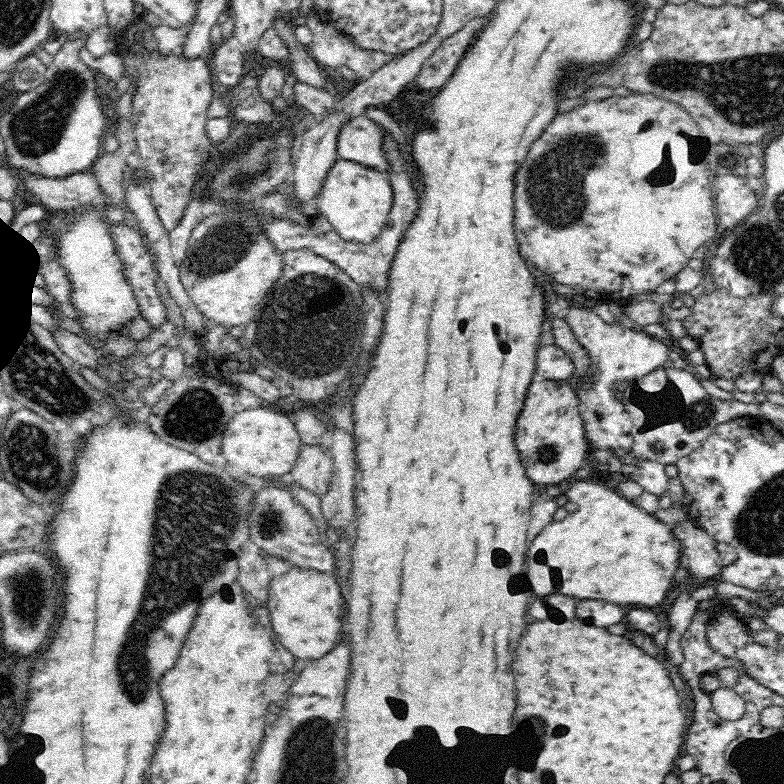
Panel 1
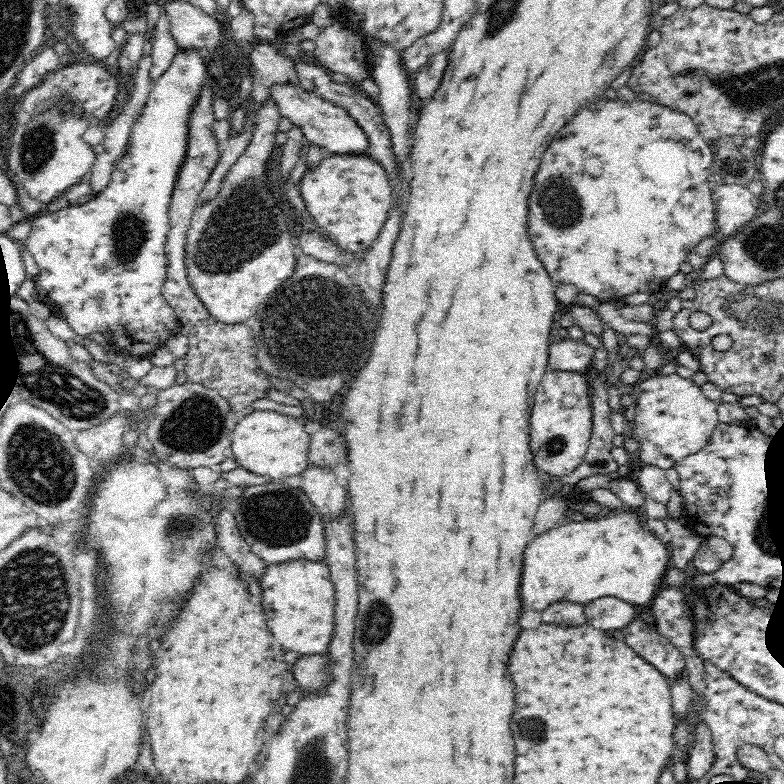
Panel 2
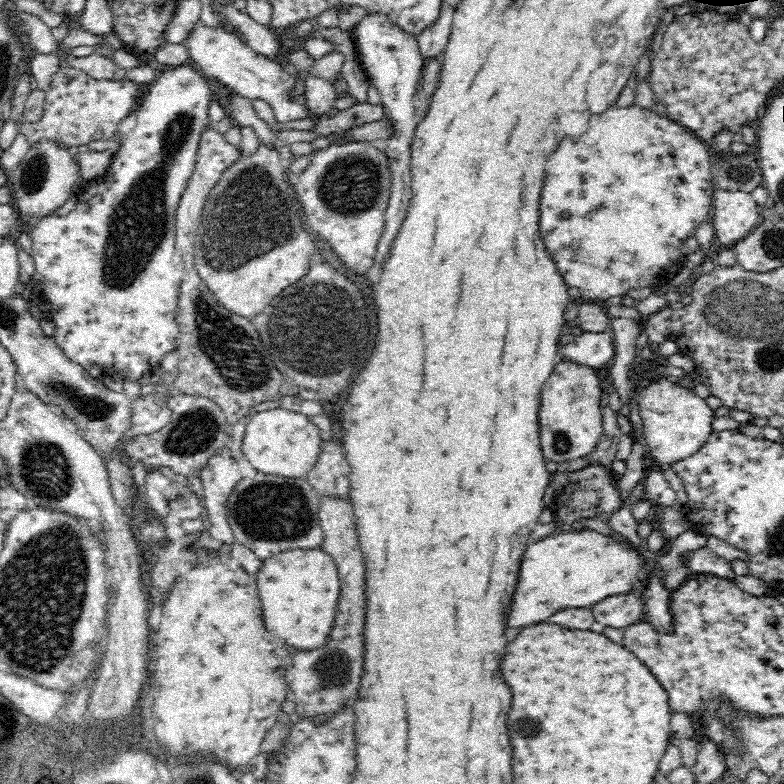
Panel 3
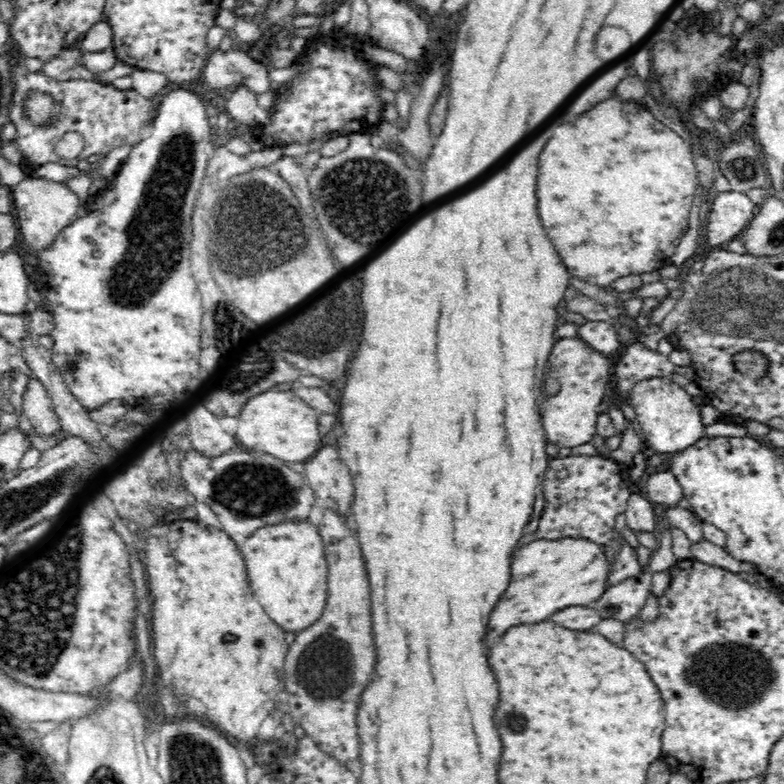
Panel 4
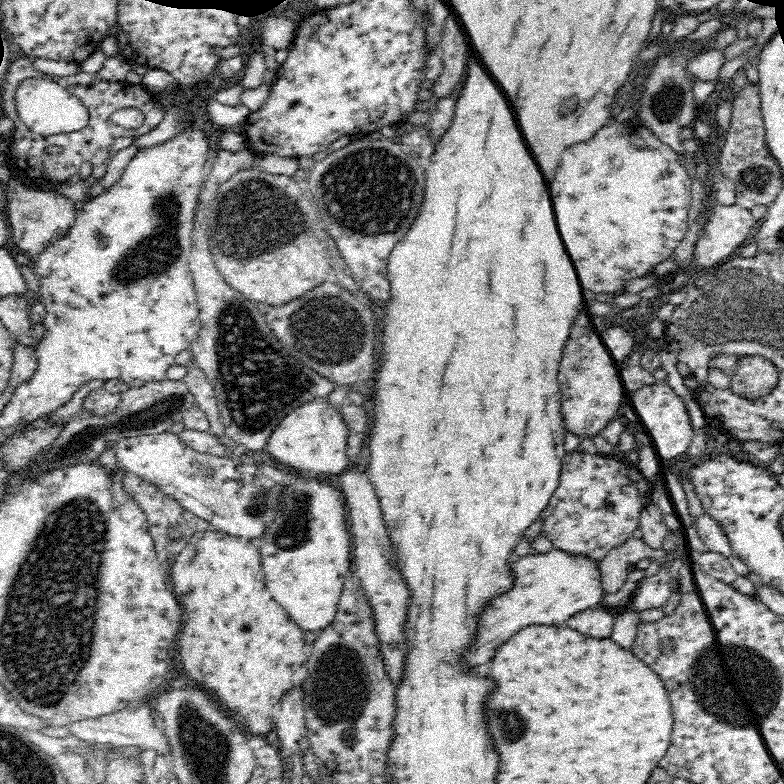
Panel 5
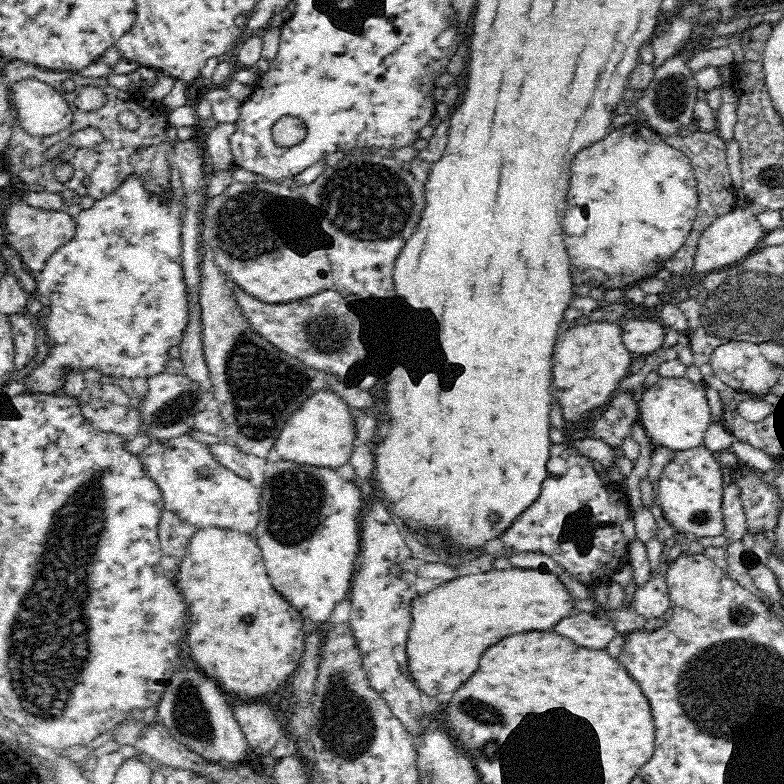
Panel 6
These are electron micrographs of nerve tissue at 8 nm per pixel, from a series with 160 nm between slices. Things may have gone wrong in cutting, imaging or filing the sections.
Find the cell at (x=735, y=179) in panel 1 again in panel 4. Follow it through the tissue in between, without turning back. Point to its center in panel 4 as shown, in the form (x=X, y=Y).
(x=730, y=214)

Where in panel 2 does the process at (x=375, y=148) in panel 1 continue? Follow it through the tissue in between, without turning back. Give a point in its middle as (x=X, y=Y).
(x=324, y=123)

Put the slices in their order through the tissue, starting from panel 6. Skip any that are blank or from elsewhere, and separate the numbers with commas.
6, 5, 4, 3, 2, 1

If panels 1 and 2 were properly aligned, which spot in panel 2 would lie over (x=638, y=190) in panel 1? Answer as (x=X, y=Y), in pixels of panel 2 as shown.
(x=638, y=190)

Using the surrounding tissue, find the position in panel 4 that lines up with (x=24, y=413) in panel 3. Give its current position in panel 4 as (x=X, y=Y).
(x=39, y=431)

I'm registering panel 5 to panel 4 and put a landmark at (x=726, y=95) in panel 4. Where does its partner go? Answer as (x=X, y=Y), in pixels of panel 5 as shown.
(x=727, y=107)

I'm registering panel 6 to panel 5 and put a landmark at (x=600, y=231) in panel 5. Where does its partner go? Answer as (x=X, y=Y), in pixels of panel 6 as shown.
(x=609, y=227)

